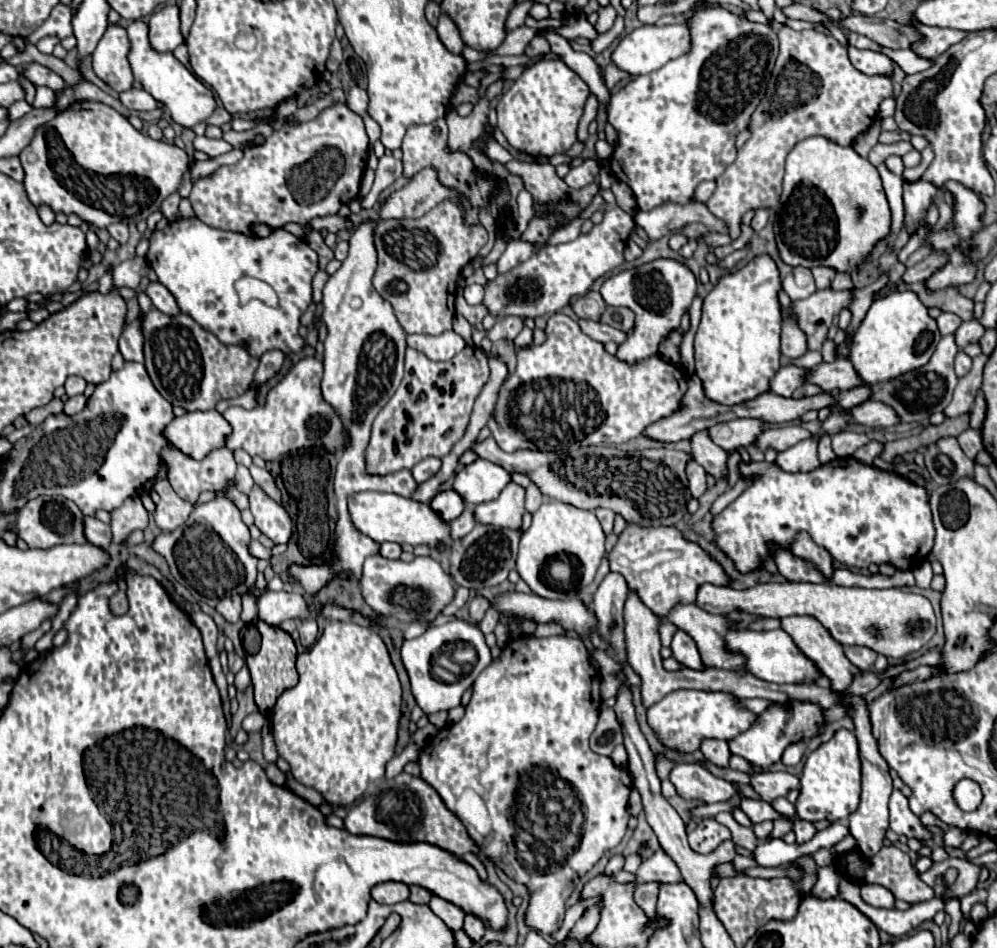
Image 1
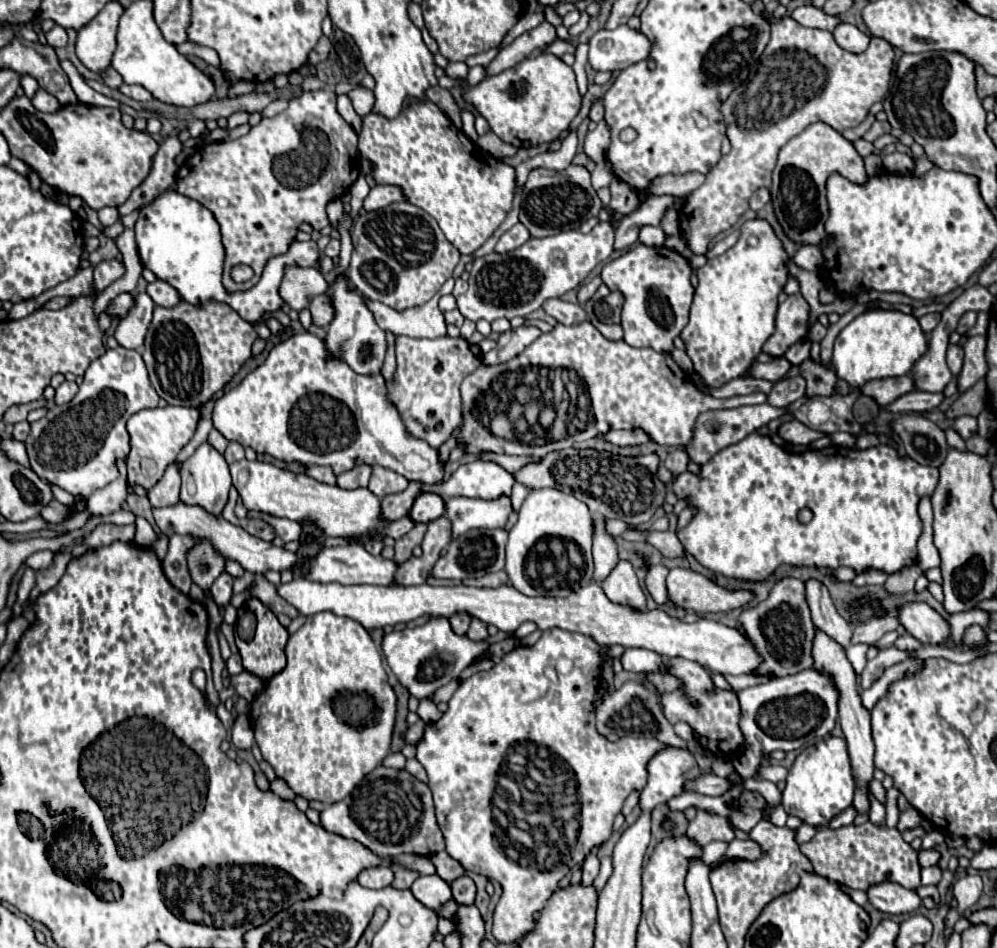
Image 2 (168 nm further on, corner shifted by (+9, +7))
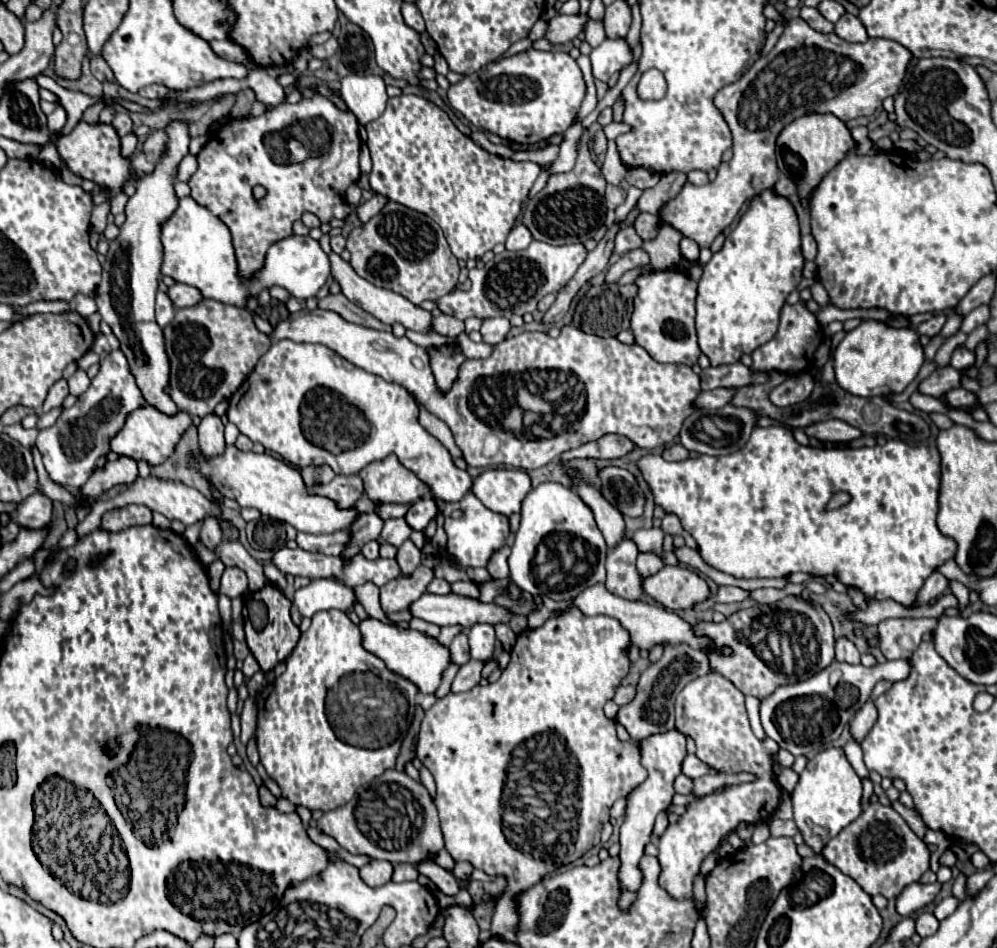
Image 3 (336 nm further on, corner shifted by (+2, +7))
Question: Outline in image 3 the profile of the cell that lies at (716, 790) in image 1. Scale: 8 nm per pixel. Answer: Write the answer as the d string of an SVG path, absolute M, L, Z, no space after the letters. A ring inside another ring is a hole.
M672 729L668 733L654 733L652 737L644 737L644 741L640 741L640 761L642 761L642 767L648 771L648 777L644 783L632 789L632 793L626 795L626 817L620 827L620 845L622 845L620 881L624 887L622 897L620 897L622 909L630 907L630 903L634 901L636 889L642 883L638 861L644 855L644 845L650 841L650 833L652 833L656 815L672 803L672 795L674 795L672 783L680 775L680 763L684 757L686 757L686 737L678 729Z

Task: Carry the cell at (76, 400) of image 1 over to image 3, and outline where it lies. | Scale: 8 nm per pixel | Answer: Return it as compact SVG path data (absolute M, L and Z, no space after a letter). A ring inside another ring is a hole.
M76 369L76 373L68 379L68 385L70 385L70 395L80 397L88 389L90 379L88 379L88 375L86 375L84 369Z

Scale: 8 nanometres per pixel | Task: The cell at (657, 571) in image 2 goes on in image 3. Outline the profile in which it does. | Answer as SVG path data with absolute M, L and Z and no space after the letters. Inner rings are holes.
M638 553L638 559L636 559L636 569L640 573L640 577L648 577L648 575L654 575L658 573L660 569L664 567L662 559L654 553Z

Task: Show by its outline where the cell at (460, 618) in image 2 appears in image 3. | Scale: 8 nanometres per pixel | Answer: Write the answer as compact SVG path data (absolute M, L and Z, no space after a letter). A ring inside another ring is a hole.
M460 633L452 645L450 645L450 663L454 665L464 665L470 661L470 653L468 653L468 637L466 633Z

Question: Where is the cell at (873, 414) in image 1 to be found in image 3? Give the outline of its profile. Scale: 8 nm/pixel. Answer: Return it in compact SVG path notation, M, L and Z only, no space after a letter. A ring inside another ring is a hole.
M952 389L950 393L946 393L942 397L942 401L946 401L952 407L960 407L960 405L976 405L978 403L978 395L968 391L968 389Z

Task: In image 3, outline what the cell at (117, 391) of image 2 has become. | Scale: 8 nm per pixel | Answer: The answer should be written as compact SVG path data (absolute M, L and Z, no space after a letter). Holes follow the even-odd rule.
M120 349L108 353L100 363L100 373L92 379L90 389L78 397L78 401L64 409L58 421L42 429L36 441L38 451L42 453L44 467L50 475L50 479L58 485L70 485L70 487L82 487L88 477L106 463L106 453L110 451L110 439L120 431L126 417L138 409L144 407L144 399L140 389L134 383L134 377L128 369L126 357Z

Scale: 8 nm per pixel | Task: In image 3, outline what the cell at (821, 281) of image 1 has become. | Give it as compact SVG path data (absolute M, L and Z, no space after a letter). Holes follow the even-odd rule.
M804 235L804 237L802 237L802 255L804 255L804 259L814 261L816 253L818 253L818 249L816 249L814 237L812 237L812 235Z

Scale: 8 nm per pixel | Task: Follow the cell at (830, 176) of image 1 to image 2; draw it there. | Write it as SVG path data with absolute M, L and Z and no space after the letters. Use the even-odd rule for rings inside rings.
M821 121L809 125L779 149L779 161L773 171L771 203L783 233L793 243L821 247L829 241L829 233L825 233L825 221L829 217L825 185L833 173L841 173L857 185L865 185L865 181L869 181L863 157L855 151L853 143Z

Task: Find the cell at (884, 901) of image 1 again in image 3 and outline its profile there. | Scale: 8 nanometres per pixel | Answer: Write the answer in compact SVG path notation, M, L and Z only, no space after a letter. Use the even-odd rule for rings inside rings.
M912 883L908 885L896 901L896 909L900 915L910 917L914 915L914 911L922 909L924 905L932 903L934 897L940 893L940 883L932 883L932 885L920 885L920 883Z

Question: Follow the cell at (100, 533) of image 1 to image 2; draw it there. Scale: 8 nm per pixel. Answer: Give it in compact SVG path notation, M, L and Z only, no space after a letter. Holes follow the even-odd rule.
M51 501L51 503L43 509L41 517L47 519L47 521L51 521L51 523L63 523L63 521L71 519L73 513L71 513L71 509L69 509L67 505L63 505L63 503L59 503L59 501Z

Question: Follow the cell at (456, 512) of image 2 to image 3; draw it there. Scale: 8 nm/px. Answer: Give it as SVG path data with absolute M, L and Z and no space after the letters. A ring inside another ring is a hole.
M468 493L462 501L452 503L452 511L462 511L462 517L448 517L444 523L444 531L448 535L446 555L454 557L462 567L486 567L492 553L496 553L496 549L502 549L506 543L506 537L510 533L508 517L486 509L472 493Z

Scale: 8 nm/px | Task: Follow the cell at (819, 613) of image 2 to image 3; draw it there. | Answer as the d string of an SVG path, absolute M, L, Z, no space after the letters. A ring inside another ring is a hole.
M838 639L836 641L836 661L850 663L850 665L858 665L860 663L860 653L854 647L852 641L848 641L848 639Z

